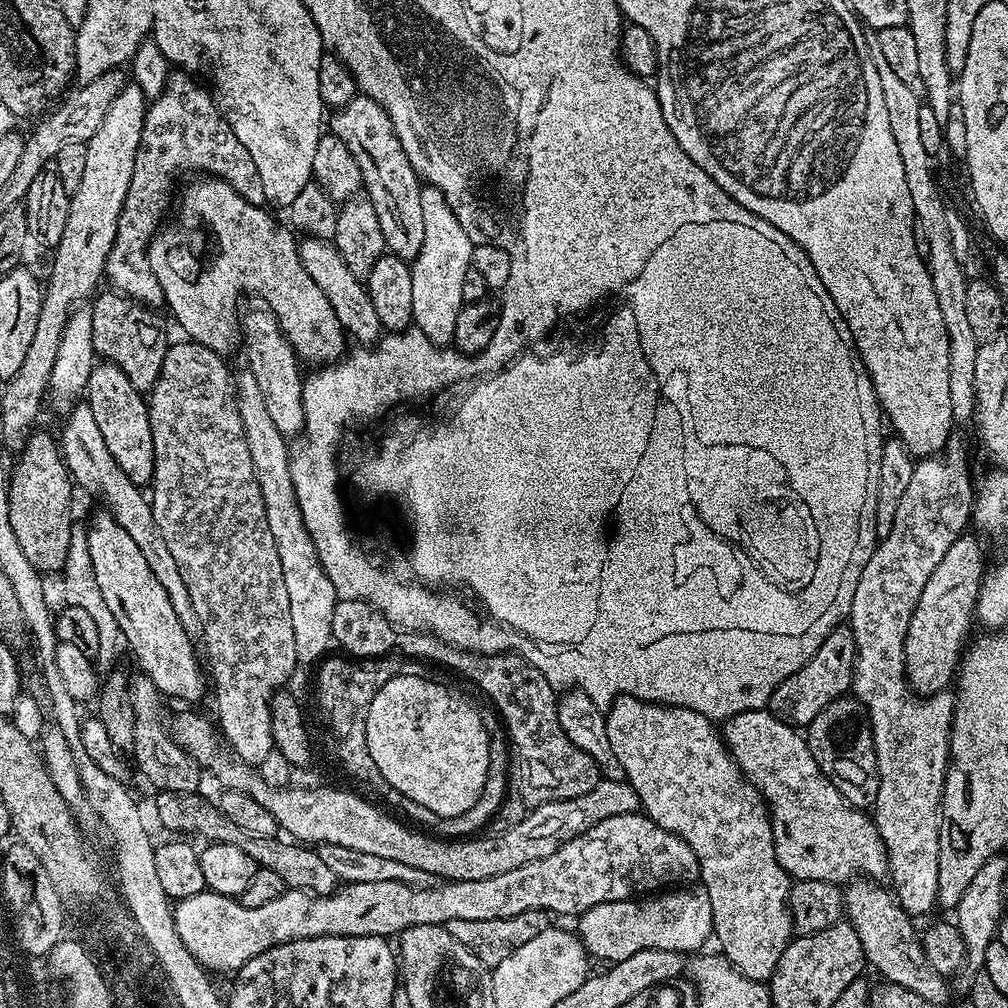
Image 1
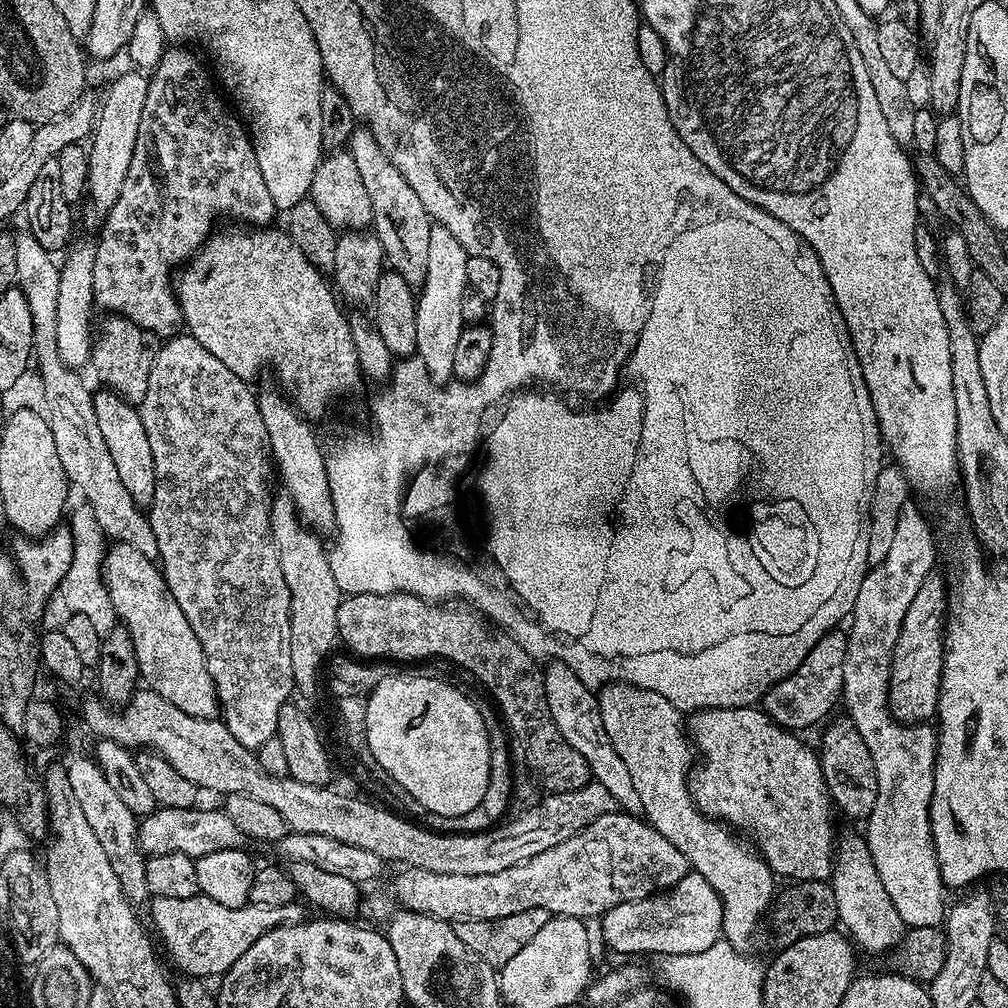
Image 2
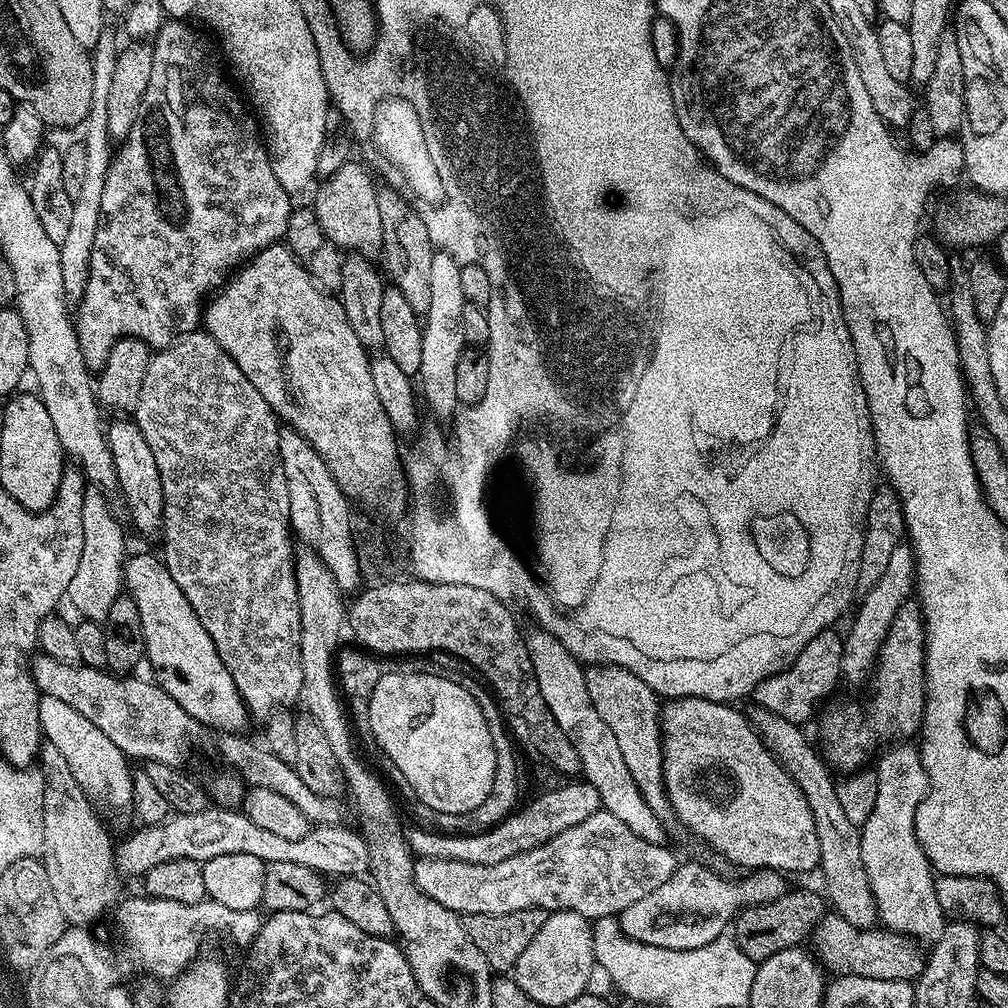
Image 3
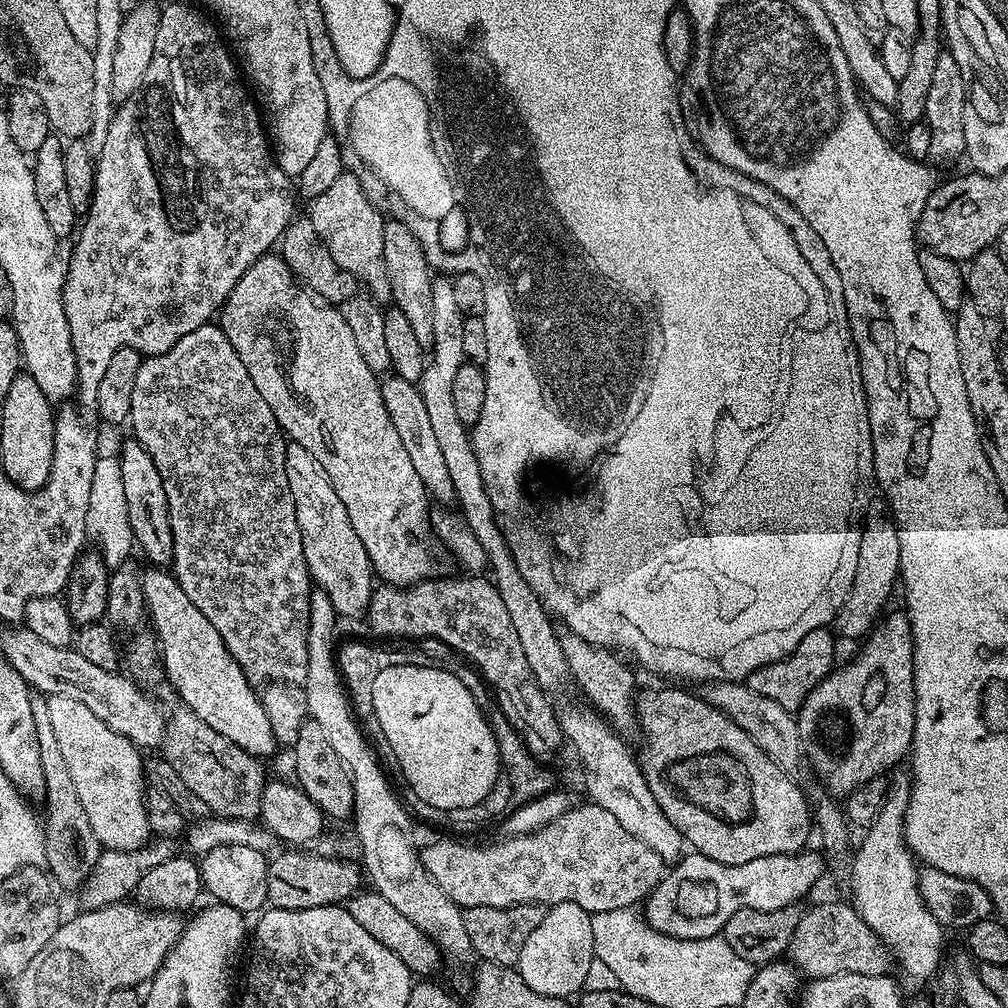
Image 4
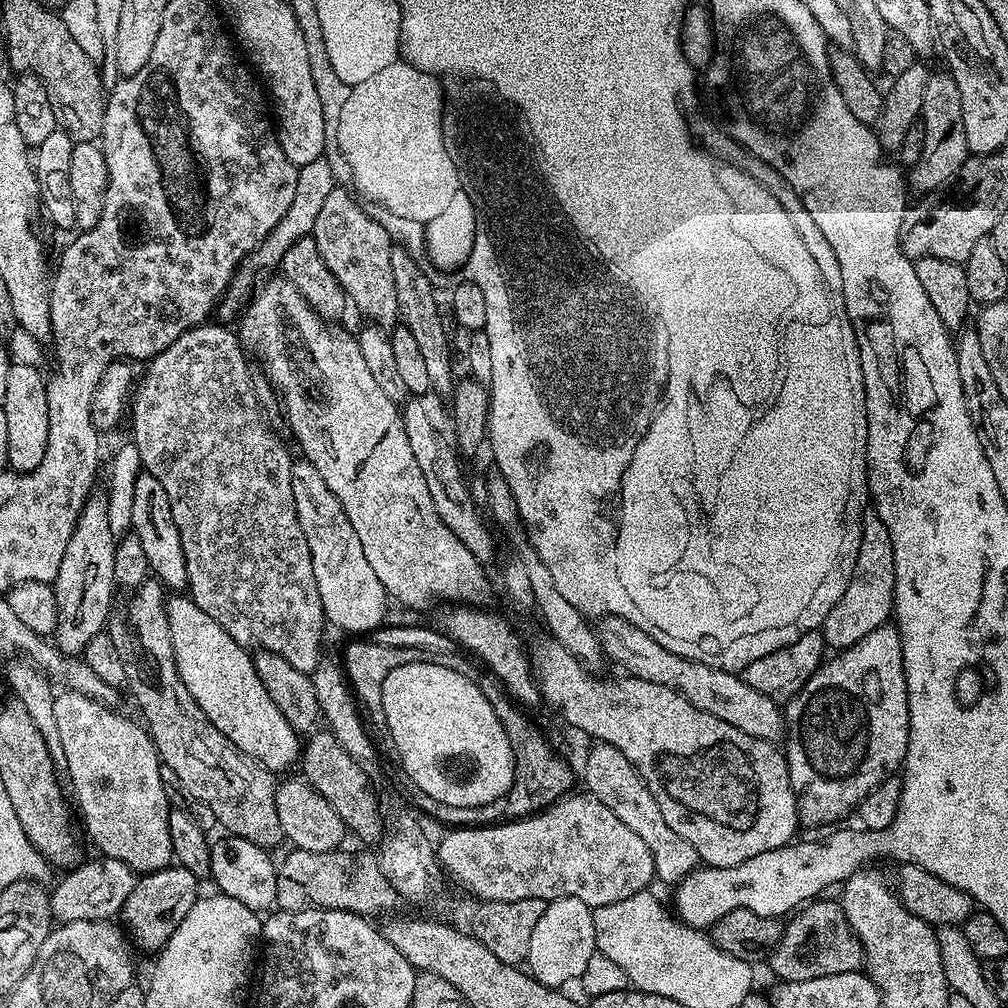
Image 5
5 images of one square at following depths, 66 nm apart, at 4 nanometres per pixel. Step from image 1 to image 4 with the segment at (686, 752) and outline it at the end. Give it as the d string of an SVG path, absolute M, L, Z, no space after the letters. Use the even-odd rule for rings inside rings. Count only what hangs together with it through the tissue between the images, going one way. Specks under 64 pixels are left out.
M561 631L560 641L562 654L566 654L569 675L574 684L584 691L583 699L605 717L618 732L622 734L634 732L638 722L636 718L638 687L636 688L635 674L616 657L618 655L615 651L584 641L572 631Z

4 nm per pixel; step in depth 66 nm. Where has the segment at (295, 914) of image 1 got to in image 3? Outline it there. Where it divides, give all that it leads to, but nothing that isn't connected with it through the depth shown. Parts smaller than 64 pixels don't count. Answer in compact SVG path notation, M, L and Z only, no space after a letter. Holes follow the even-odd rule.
M601 810L590 814L586 822L570 826L570 830L562 830L562 834L550 838L550 842L534 846L522 854L514 854L506 858L506 862L471 864L421 856L414 863L414 882L422 894L434 898L434 902L461 917L470 914L514 914L514 910L544 908L548 913L577 912L593 922L607 916L619 917L626 906L634 906L638 898L646 898L646 894L658 890L658 886L674 874L677 866L678 859L668 846L640 838L634 830L630 830L630 826L618 822L614 814ZM147 894L139 895L129 900L121 899L115 905L116 924L121 934L132 943L132 952L141 970L149 972L152 975L149 977L160 982L171 981L197 959L201 955L200 947L204 939L211 932L243 946L251 945L252 939L260 933L262 916L256 910L230 910L230 906L222 906L207 898L197 904L187 904Z

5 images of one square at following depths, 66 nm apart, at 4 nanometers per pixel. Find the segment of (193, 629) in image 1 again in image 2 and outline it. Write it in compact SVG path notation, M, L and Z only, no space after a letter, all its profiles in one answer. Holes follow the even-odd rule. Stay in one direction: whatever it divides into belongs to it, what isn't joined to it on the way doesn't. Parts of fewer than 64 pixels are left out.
M31 234L16 236L16 279L19 287L24 289L24 297L30 306L30 316L34 322L34 338L32 339L32 350L34 353L34 364L40 367L40 380L44 383L44 400L48 403L46 415L48 425L54 430L54 442L58 446L58 458L62 461L62 470L66 470L69 485L73 489L80 488L85 496L87 507L94 510L98 524L102 526L105 537L121 544L134 546L134 550L146 554L146 558L159 561L160 550L158 538L154 536L152 521L142 513L141 505L136 504L130 496L130 490L122 482L118 469L114 467L114 457L110 455L106 441L102 438L102 429L98 426L98 417L94 414L94 402L92 401L93 389L87 388L80 381L81 373L66 366L58 352L58 282L60 281L60 264L55 260L53 253L46 251L35 237Z

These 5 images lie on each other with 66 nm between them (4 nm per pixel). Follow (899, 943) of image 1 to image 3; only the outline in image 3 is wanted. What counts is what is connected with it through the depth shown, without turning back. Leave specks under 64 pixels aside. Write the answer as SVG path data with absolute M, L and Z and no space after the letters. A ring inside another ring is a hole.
M755 707L754 712L750 714L750 719L752 721L752 725L756 728L756 733L762 738L762 742L769 748L772 752L772 755L776 757L777 762L780 763L784 769L790 774L790 778L793 782L796 783L802 790L804 797L806 798L806 802L810 806L810 812L814 814L814 830L818 830L818 850L820 851L820 867L818 869L819 875L824 875L824 888L823 891L826 893L826 900L829 905L832 904L834 907L835 915L842 916L846 918L848 922L853 924L854 926L858 926L859 928L875 928L878 924L878 917L876 915L876 903L874 902L874 894L870 890L870 882L866 878L866 870L862 866L862 846L860 845L860 828L854 822L850 822L850 817L842 811L842 802L838 802L838 790L836 789L836 780L834 779L834 772L831 767L826 763L823 755L814 747L812 749L812 744L808 741L808 736L804 733L805 729L801 727L799 724L795 724L794 722L790 722L786 718L780 718L778 714L774 714L773 712L767 711L765 708Z

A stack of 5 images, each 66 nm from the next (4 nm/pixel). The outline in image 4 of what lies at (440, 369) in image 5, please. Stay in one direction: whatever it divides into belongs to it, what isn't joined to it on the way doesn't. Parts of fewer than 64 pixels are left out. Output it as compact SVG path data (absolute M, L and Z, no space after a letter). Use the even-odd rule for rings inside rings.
M388 218L384 222L382 254L386 258L386 274L390 278L391 303L402 310L410 321L421 346L426 350L431 349L434 342L434 272L430 267L429 253L419 245L418 238L411 233L409 226L398 219Z

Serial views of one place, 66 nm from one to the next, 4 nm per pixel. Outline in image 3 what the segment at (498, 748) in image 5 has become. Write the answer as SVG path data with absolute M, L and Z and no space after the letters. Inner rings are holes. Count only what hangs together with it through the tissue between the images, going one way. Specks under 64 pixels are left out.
M385 674L379 678L378 684L374 686L373 694L369 699L368 706L369 722L367 731L372 732L376 739L376 744L382 750L383 758L389 759L393 763L395 771L401 778L408 783L408 788L413 793L415 799L431 807L431 809L440 810L443 813L458 815L467 811L474 810L476 806L482 805L494 781L495 772L495 750L494 742L491 741L490 730L487 729L487 721L482 716L482 710L479 709L479 703L470 693L459 685L458 682L447 680L432 680L432 676L412 676L410 674Z

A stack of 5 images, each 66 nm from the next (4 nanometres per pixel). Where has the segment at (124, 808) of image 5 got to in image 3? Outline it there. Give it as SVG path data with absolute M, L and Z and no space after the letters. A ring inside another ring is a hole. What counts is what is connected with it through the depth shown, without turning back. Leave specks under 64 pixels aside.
M43 695L39 704L38 722L43 739L58 746L62 758L66 758L66 766L70 766L70 774L74 774L78 786L82 786L89 800L97 805L108 800L112 808L127 809L131 805L133 765L129 757L118 750L118 746L114 746L114 742L110 742L110 738L106 738L106 734L102 734L98 726L94 726L94 722L90 722L90 718L84 718L72 706L58 698Z

